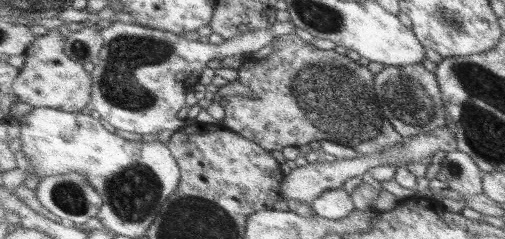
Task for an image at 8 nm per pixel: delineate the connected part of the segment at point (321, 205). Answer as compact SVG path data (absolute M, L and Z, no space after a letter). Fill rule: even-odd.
M339 187L321 193L312 202L311 208L316 215L336 221L346 217L351 211L354 211L355 207L351 200L351 194Z

